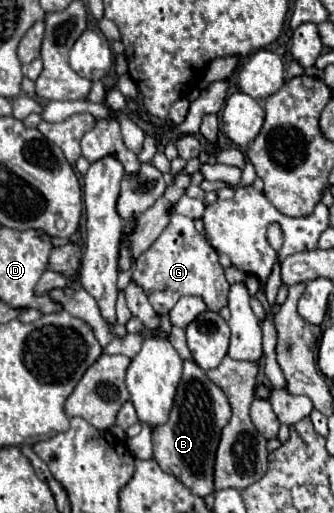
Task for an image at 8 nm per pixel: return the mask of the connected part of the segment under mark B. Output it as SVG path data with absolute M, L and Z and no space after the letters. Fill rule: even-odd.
M192 360L184 362L182 382L176 392L176 400L166 424L152 432L154 460L166 472L178 478L184 486L190 488L194 496L208 496L214 492L214 456L220 442L220 432L230 420L230 404L208 380L206 372Z

